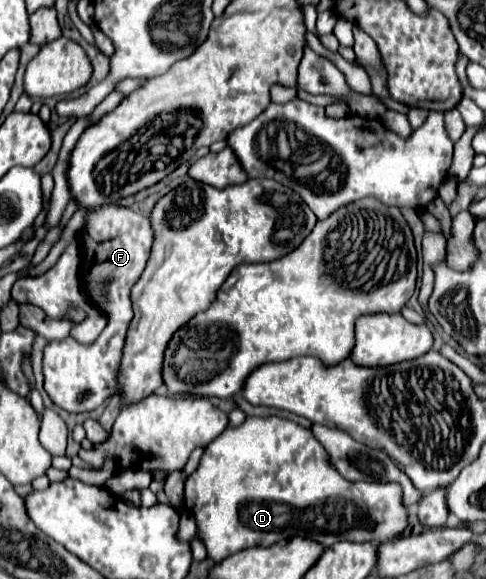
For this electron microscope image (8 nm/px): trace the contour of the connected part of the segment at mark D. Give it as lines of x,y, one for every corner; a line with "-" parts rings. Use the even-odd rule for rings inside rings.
248,416
240,426
228,426
218,438
214,438
206,446
198,468
186,480
184,502
192,510
200,538
214,562
244,548
272,546
294,536
316,540
322,546
332,546
340,540
384,542
398,536
408,524
398,484
350,482
342,478
312,430
278,416

